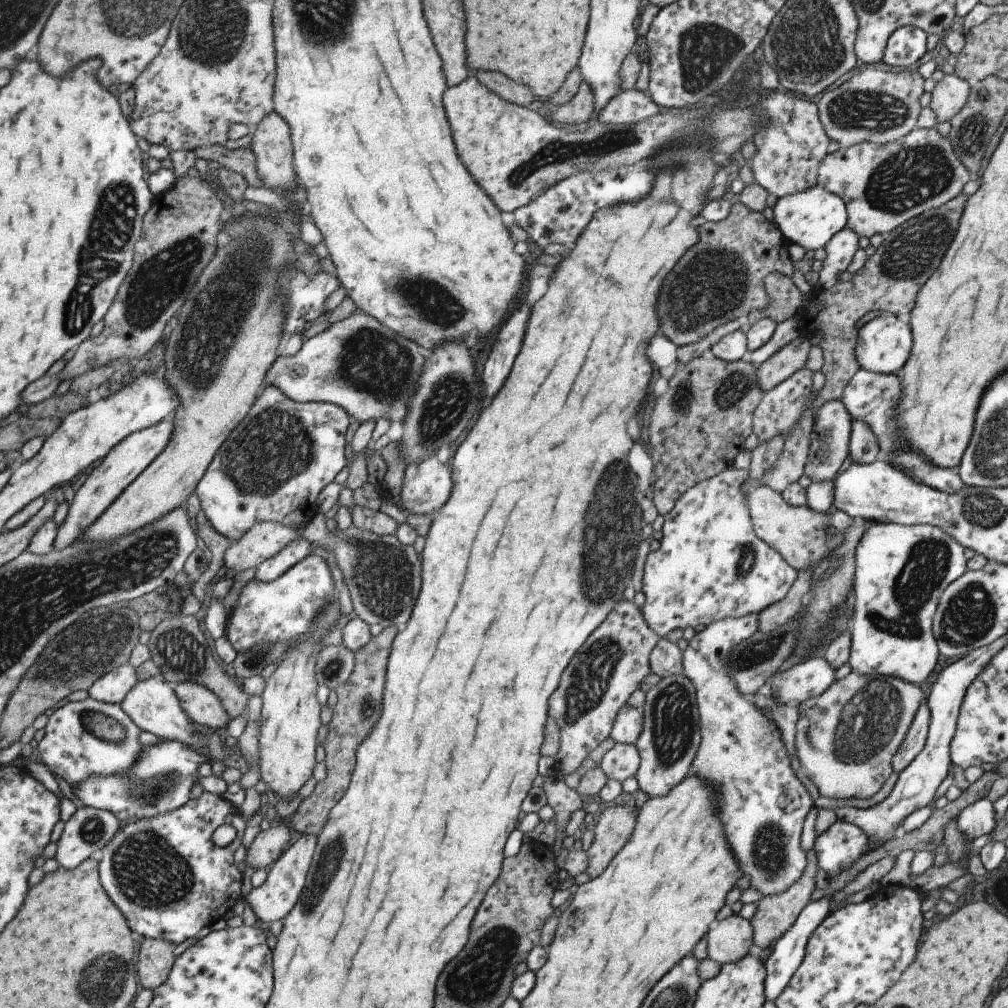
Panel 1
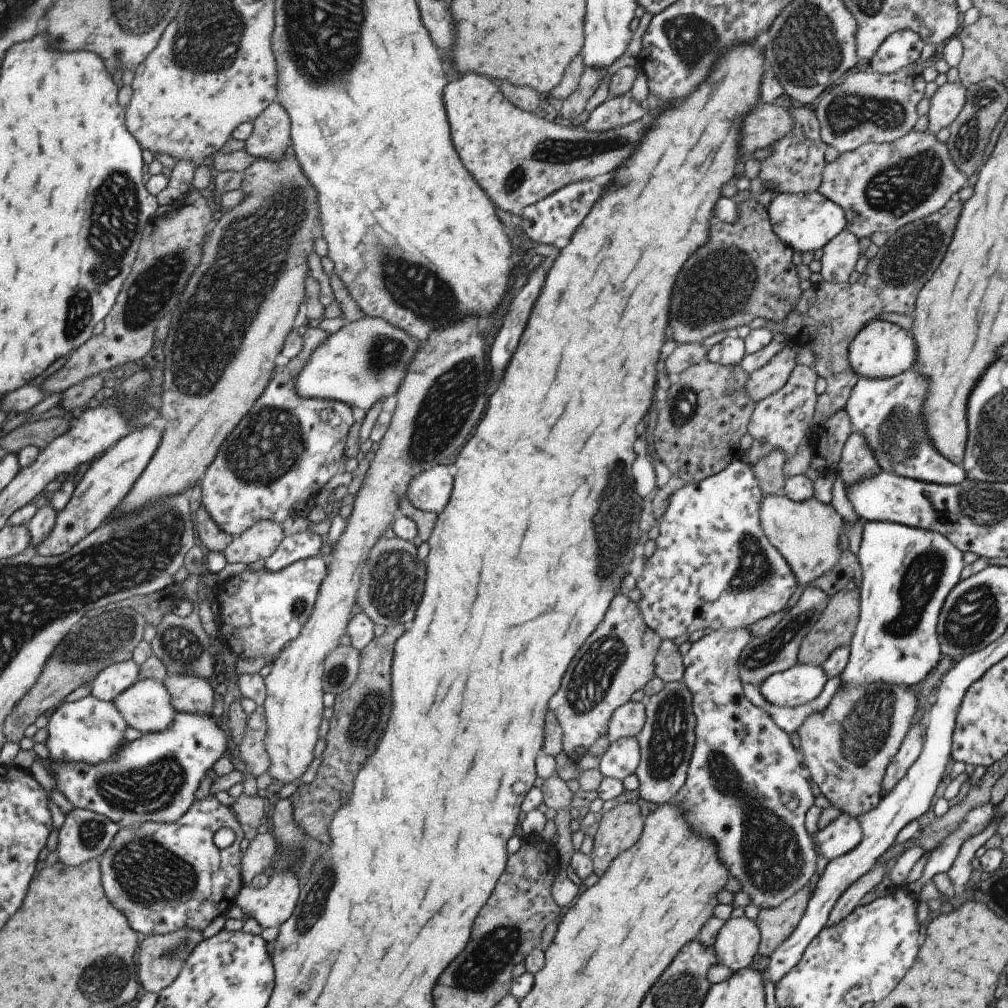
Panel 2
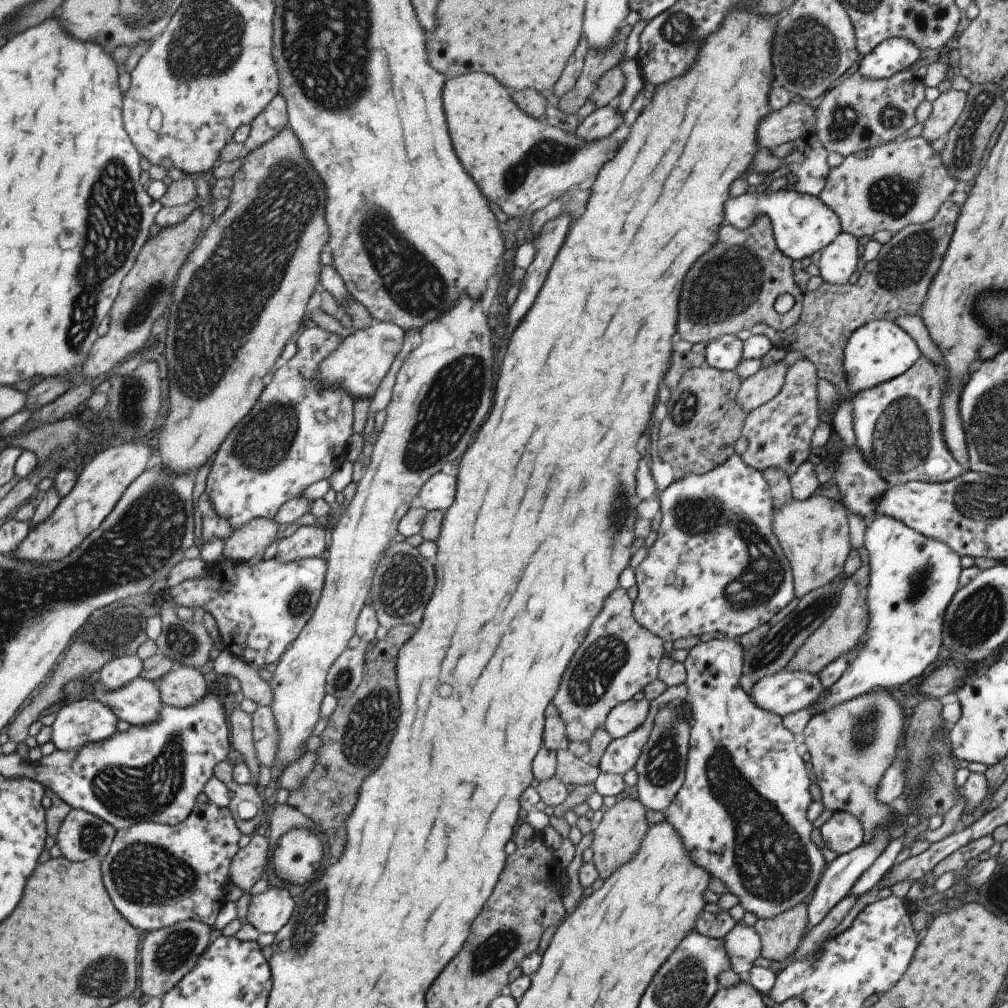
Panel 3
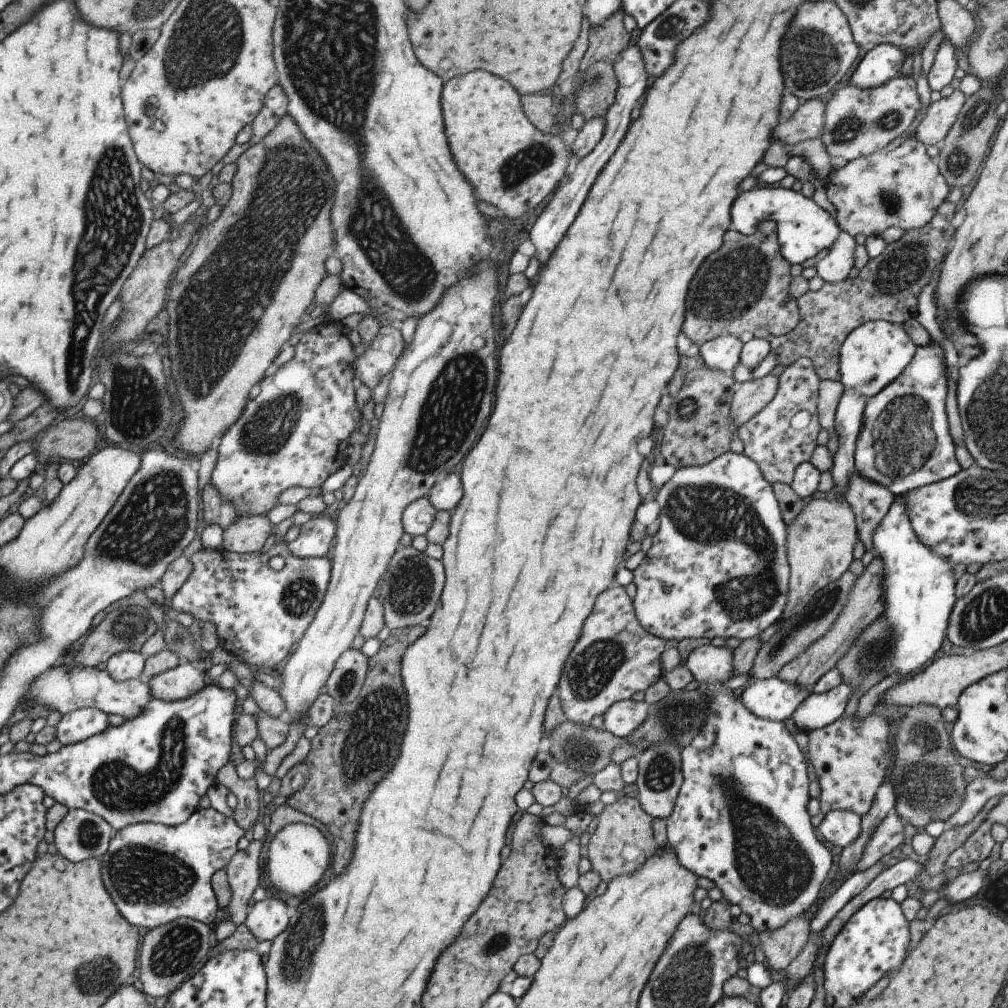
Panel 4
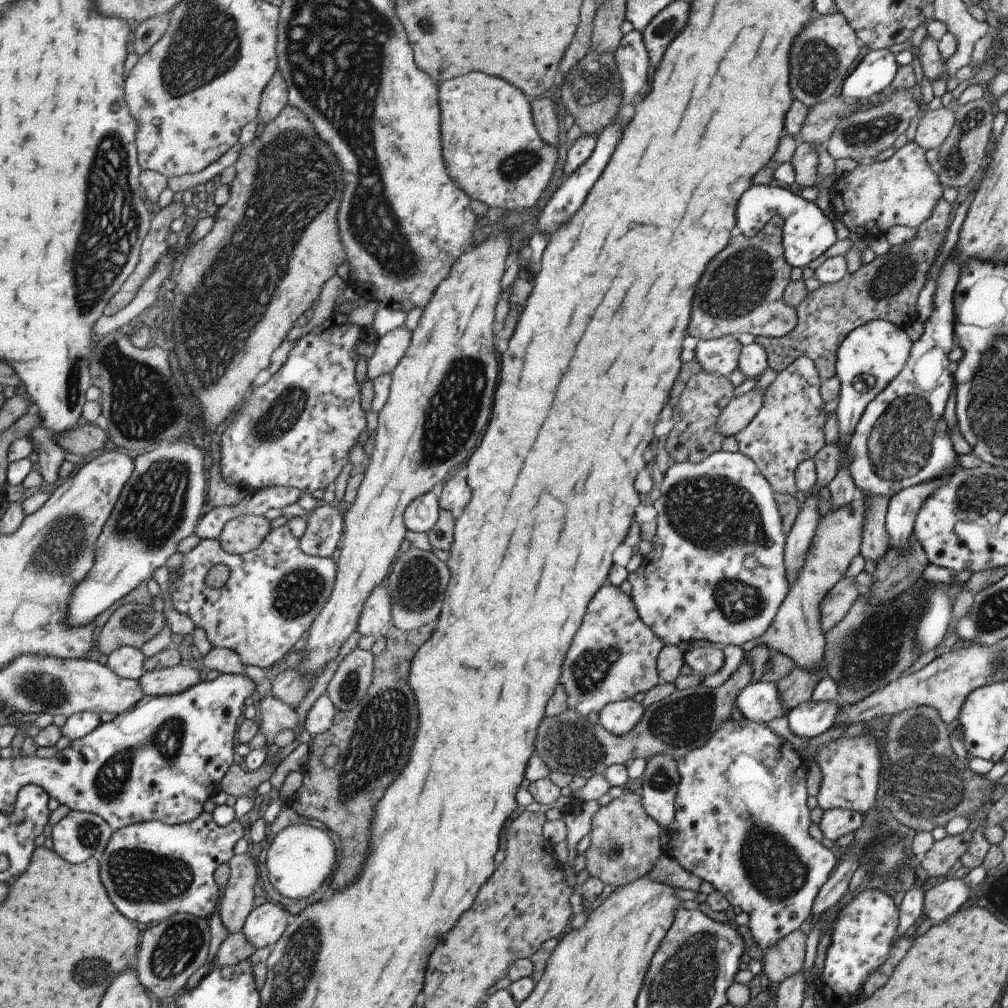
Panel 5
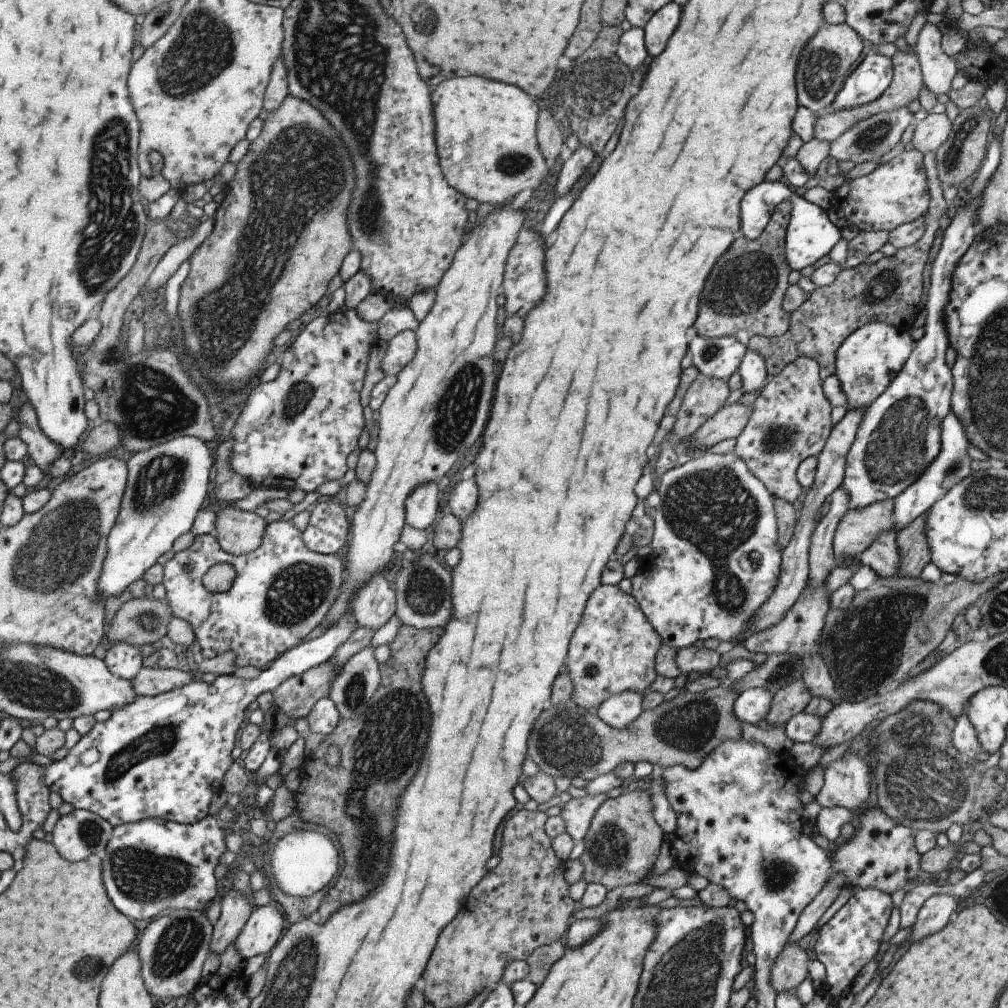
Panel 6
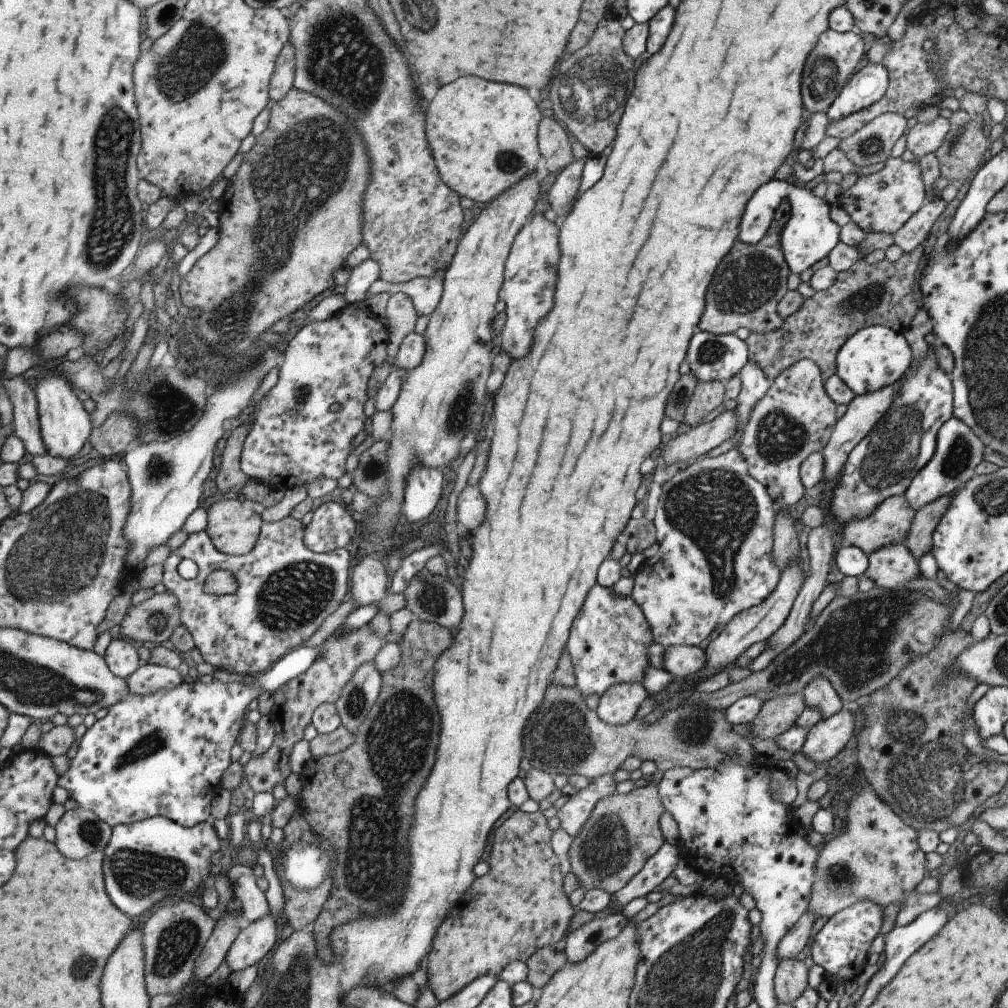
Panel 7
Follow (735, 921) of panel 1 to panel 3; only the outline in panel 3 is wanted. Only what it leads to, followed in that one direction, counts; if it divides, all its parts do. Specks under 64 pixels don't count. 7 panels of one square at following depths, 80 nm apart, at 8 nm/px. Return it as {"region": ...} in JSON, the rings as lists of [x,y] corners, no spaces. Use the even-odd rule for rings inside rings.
{"region":[[[738,922],[735,926],[724,935],[723,938],[724,949],[730,960],[731,970],[739,976],[739,981],[742,983],[749,982],[749,976],[747,976],[749,968],[752,967],[753,960],[760,956],[760,938],[753,930],[753,924],[745,924]]]}

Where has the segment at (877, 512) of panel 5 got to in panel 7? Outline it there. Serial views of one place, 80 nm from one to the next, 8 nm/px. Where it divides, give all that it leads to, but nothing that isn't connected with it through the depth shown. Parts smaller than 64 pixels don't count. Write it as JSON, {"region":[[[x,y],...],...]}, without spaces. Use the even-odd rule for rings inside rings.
{"region":[[[901,544],[881,546],[867,554],[867,569],[863,574],[882,590],[905,589],[903,584],[920,576],[918,562]]]}

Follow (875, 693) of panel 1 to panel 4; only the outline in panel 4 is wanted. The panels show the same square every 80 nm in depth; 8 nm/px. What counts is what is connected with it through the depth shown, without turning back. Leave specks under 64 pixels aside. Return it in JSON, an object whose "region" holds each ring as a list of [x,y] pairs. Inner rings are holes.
{"region":[[[872,711],[863,718],[857,718],[857,712],[853,712],[853,716],[839,716],[827,726],[807,730],[804,734],[808,742],[807,755],[821,788],[820,811],[825,815],[839,809],[863,818],[869,812],[875,792],[884,782],[892,762],[893,725],[886,714]],[[894,812],[879,820],[879,824],[871,832],[871,838],[863,846],[863,854],[856,864],[856,873],[867,870],[877,860],[887,857],[887,854],[900,846],[904,834],[908,834],[907,828],[907,822],[903,822]]]}

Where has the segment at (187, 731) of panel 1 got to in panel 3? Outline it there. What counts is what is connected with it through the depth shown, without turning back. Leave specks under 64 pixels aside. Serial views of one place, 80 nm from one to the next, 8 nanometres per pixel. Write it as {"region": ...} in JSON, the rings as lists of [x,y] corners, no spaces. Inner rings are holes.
{"region":[[[135,677],[122,687],[102,691],[102,684],[96,681],[91,698],[103,703],[117,718],[130,725],[148,725],[160,717],[160,694],[155,682]]]}

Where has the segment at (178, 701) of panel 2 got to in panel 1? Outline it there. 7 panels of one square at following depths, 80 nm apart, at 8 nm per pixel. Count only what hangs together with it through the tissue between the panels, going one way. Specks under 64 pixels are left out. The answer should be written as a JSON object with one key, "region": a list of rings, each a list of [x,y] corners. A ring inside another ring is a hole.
{"region":[[[185,681],[176,682],[172,686],[179,706],[193,723],[218,730],[232,720],[220,705],[220,700],[206,686]]]}

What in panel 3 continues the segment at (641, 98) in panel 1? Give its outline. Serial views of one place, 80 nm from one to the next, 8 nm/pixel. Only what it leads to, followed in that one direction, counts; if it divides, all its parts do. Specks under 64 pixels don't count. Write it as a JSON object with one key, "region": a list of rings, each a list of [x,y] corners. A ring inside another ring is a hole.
{"region":[[[607,104],[585,117],[576,128],[574,135],[584,141],[605,138],[624,124],[624,116],[617,113],[612,104]]]}

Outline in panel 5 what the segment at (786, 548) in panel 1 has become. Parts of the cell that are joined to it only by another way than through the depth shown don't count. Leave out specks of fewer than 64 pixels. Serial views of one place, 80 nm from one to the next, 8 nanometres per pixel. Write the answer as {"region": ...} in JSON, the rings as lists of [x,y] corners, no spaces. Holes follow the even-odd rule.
{"region":[[[860,496],[841,506],[839,510],[828,508],[819,516],[815,534],[809,542],[809,550],[805,554],[805,562],[801,566],[801,572],[797,574],[797,580],[788,585],[785,599],[765,634],[761,634],[757,640],[750,640],[739,646],[743,653],[763,644],[768,650],[786,655],[802,670],[813,672],[821,666],[821,660],[824,659],[824,636],[819,622],[819,604],[825,598],[825,594],[842,578],[851,560],[858,555],[863,530],[863,512],[865,500]]]}

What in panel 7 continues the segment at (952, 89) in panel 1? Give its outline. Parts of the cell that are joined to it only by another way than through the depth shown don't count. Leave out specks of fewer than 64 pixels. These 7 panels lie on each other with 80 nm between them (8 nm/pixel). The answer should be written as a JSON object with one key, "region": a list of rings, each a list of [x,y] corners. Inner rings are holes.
{"region":[[[937,116],[933,122],[923,122],[915,124],[905,136],[905,149],[909,150],[917,159],[941,146],[945,139],[945,134],[949,131],[950,124],[947,118]]]}

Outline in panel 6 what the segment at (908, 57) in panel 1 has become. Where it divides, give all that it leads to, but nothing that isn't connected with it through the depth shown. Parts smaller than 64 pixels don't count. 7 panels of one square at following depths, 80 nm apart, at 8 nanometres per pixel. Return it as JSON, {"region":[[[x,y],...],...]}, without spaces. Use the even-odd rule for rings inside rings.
{"region":[[[871,51],[845,78],[830,108],[841,110],[874,102],[887,89],[891,78],[891,62],[888,58]]]}

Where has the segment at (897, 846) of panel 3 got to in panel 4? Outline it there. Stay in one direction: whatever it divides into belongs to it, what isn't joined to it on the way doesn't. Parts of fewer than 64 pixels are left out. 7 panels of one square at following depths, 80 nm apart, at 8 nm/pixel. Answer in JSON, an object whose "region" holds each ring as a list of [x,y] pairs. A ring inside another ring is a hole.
{"region":[[[880,859],[872,864],[867,870],[853,873],[839,888],[831,895],[819,908],[814,918],[810,919],[810,932],[816,933],[824,928],[831,921],[833,916],[849,902],[854,896],[859,894],[886,866],[885,860]]]}

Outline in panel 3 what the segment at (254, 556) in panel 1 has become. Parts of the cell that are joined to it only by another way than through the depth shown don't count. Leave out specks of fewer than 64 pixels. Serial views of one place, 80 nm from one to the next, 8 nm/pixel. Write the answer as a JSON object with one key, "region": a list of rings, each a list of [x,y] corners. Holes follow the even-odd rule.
{"region":[[[252,518],[242,527],[232,529],[231,534],[222,540],[222,556],[233,562],[246,562],[275,539],[276,529],[277,524],[271,519]]]}

